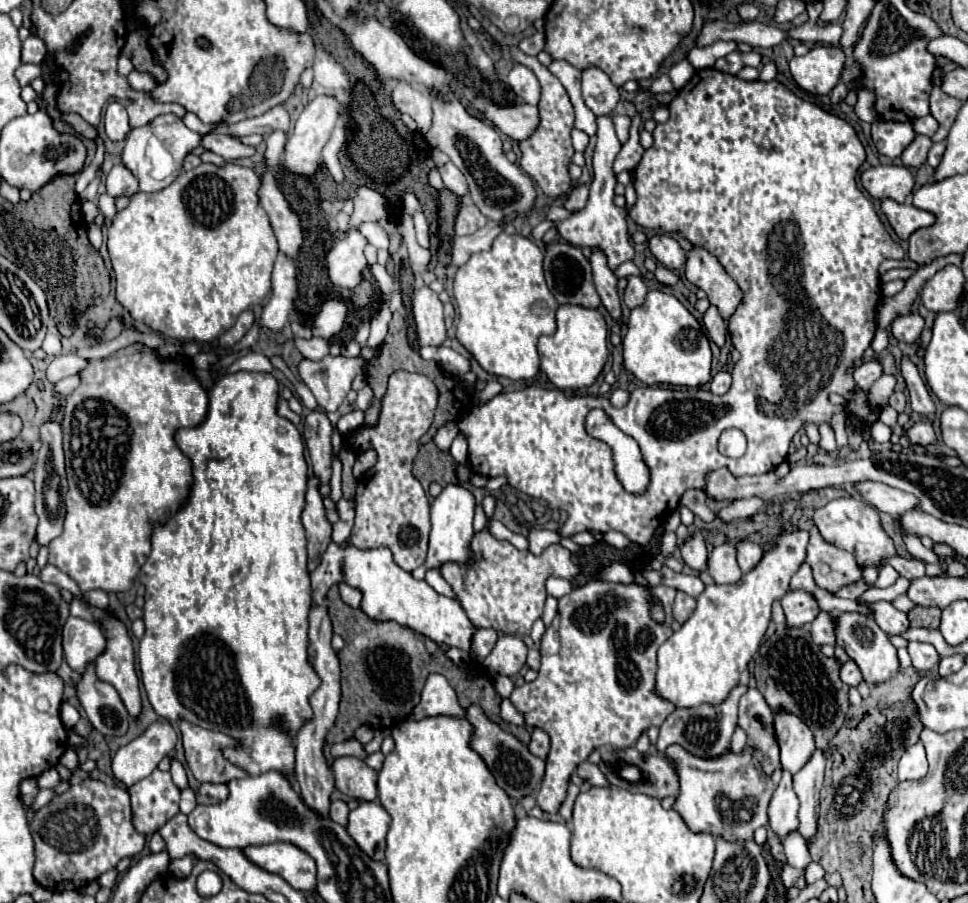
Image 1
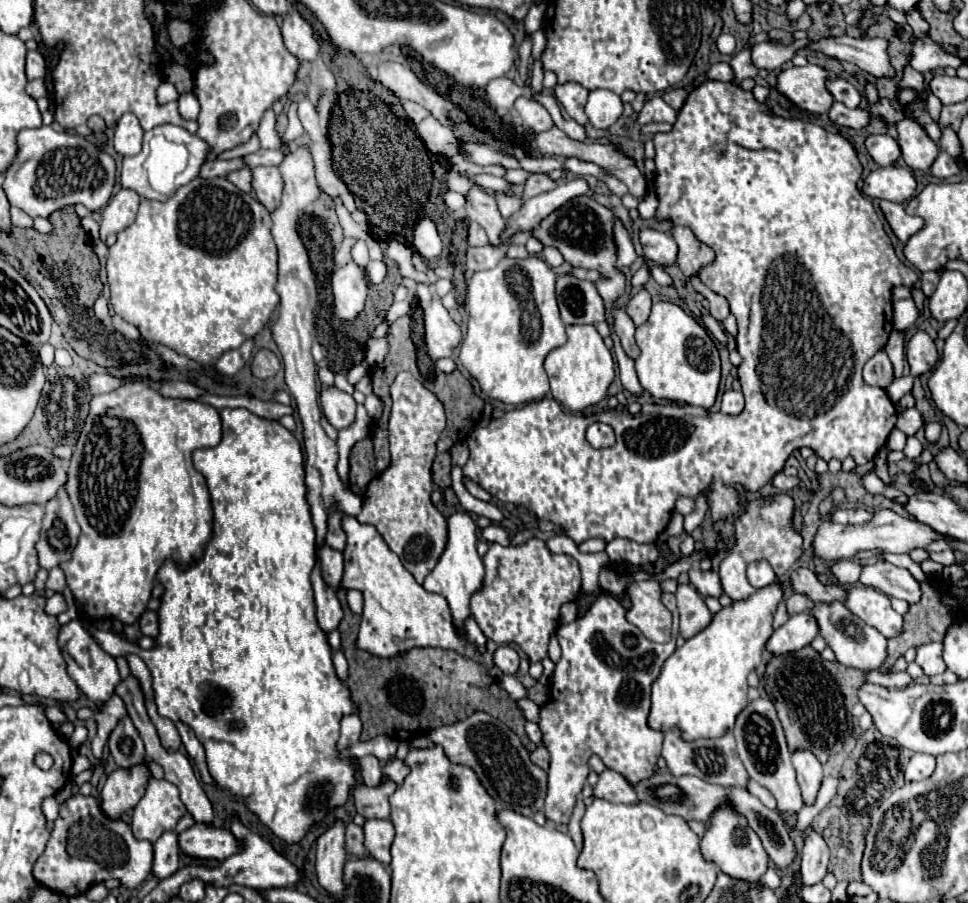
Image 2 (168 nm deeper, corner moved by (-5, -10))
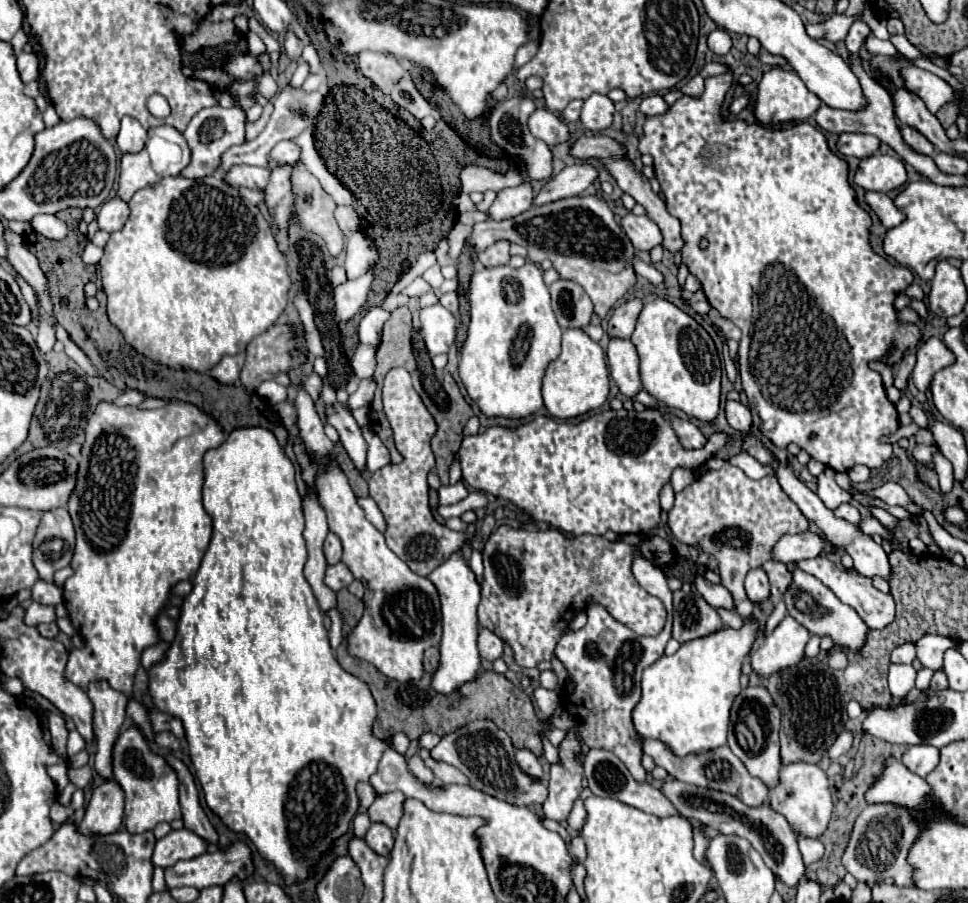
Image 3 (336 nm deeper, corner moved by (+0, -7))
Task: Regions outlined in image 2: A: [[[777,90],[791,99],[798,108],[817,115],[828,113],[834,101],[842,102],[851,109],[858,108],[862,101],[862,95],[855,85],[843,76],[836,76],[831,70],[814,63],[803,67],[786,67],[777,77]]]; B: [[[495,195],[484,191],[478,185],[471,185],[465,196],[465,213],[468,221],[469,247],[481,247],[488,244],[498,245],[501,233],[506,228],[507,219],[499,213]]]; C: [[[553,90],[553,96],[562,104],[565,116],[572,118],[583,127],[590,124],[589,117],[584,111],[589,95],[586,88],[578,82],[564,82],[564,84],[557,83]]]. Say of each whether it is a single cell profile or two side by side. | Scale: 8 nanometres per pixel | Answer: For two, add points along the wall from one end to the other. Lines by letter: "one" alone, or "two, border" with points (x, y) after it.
A: two, border (836, 76), (833, 76), (826, 82), (826, 87), (834, 100)
B: two, border (468, 221), (474, 220), (483, 229), (488, 242)
C: one

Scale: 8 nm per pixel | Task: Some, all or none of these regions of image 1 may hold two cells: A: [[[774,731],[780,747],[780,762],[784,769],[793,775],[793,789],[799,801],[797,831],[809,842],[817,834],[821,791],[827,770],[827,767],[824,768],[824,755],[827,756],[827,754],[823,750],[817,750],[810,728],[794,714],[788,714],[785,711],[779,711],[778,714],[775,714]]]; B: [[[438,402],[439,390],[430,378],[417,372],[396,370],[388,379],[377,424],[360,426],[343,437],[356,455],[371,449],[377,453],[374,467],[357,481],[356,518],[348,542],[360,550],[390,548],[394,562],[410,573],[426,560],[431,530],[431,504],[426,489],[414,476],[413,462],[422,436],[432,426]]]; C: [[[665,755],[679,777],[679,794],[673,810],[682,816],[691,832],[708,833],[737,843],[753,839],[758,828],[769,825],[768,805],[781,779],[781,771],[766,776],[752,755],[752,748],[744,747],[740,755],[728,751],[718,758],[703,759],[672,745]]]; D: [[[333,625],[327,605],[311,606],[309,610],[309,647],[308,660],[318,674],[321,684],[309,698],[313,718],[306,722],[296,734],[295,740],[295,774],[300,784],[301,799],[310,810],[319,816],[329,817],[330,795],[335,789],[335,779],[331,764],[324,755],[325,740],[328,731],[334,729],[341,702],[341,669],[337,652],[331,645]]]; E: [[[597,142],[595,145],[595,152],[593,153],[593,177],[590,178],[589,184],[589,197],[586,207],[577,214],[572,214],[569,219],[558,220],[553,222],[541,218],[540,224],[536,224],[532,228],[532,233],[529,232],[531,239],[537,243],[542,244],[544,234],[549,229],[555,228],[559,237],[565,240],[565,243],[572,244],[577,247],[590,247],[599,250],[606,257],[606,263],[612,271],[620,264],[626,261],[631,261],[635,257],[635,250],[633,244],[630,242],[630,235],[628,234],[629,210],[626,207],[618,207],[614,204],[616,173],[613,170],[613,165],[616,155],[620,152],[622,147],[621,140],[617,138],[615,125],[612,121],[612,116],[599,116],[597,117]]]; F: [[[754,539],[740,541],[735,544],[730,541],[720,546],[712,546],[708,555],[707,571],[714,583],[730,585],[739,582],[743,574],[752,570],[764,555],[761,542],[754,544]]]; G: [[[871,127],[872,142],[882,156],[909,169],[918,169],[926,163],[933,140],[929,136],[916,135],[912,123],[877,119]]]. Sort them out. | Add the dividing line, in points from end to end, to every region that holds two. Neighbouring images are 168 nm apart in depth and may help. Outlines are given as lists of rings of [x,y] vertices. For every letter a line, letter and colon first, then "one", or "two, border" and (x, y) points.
A: two, border (816, 748), (810, 754), (807, 762), (792, 774)
B: one
C: one
D: one
E: one
F: two, border (736, 544), (736, 560), (743, 573)
G: two, border (917, 135), (901, 152), (898, 160)

